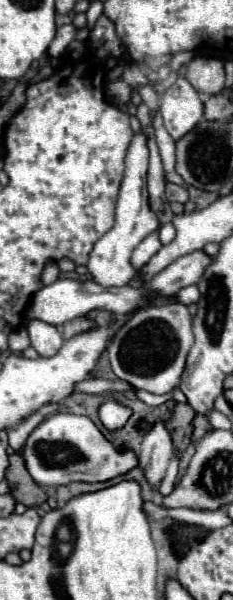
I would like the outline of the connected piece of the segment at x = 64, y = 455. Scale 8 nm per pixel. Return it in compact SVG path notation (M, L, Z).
M55 413L43 419L31 431L19 453L29 475L35 479L35 483L39 483L39 487L69 485L73 481L107 481L137 465L133 451L117 453L89 417L73 413Z

